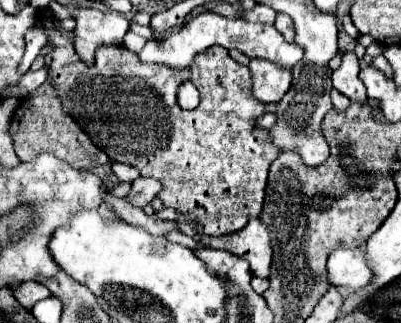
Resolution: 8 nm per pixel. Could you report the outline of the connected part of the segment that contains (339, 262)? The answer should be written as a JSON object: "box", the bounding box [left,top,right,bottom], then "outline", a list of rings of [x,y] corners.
{"box":[327,249,371,289],"outline":[[[335,249],[327,261],[327,283],[335,287],[359,289],[371,281],[371,269],[365,265],[365,249]]]}

